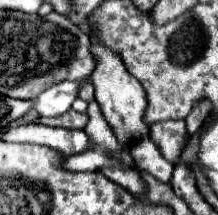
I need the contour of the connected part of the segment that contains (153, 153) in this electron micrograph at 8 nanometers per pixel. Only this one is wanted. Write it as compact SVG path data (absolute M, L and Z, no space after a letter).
M143 138L139 140L131 150L129 150L137 162L139 168L143 168L145 172L157 176L159 180L163 182L169 182L171 180L171 174L173 174L173 164L169 164L159 148L151 142L151 138Z

